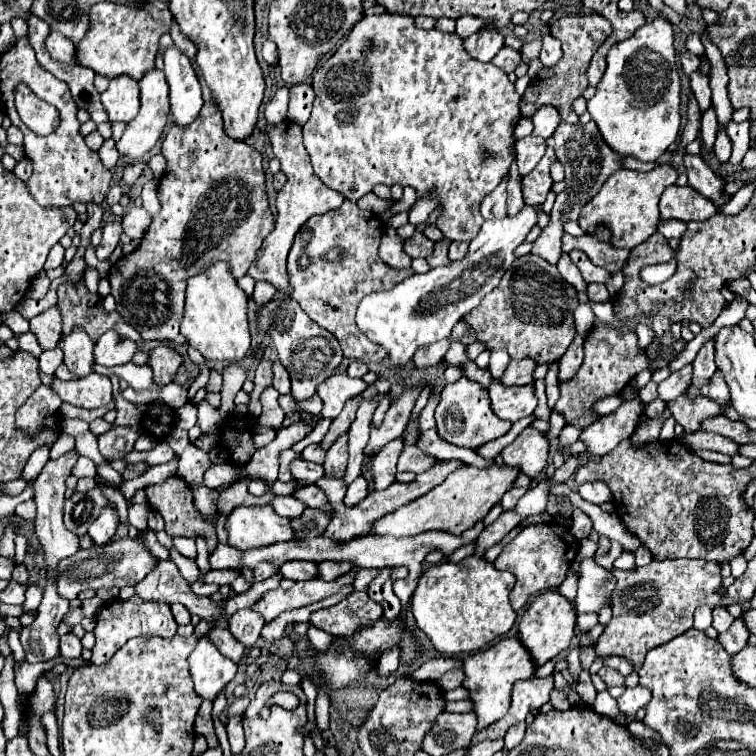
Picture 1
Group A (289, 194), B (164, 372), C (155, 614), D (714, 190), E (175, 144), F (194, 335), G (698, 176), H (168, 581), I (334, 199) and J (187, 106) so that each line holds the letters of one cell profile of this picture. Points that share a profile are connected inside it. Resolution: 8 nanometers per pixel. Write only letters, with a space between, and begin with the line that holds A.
A I
B
C
D G
E
F
H
J

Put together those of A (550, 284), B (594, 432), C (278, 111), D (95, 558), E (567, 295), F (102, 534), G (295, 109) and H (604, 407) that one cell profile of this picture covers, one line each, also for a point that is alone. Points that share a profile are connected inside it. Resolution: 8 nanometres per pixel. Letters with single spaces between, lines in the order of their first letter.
A E
B
C
D
F
G
H

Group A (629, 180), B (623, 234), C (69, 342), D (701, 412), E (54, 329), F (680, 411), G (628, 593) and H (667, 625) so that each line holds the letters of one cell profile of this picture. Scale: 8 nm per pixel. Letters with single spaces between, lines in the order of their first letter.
A B
C
D F
E
G H

